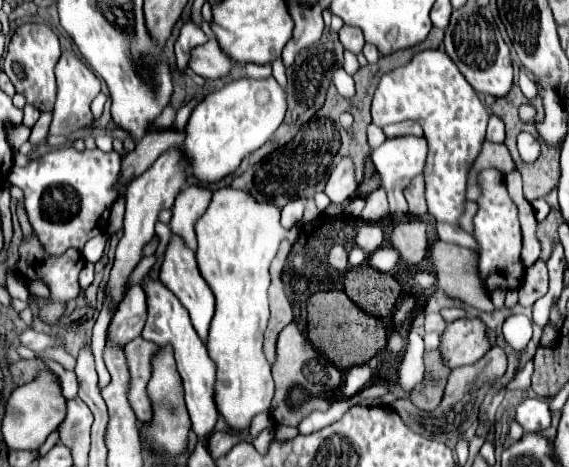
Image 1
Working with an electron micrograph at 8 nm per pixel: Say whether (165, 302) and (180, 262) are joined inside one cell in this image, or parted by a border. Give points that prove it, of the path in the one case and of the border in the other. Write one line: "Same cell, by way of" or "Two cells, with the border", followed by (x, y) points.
Two cells, with the border (159, 278), (187, 309), (195, 332), (199, 335), (201, 342), (205, 344)

